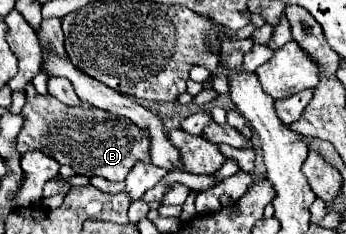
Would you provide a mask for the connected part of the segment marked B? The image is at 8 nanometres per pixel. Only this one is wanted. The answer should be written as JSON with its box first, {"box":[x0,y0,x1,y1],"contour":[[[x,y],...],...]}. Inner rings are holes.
{"box":[17,84,151,182],"contour":[[[27,84],[27,102],[21,110],[25,116],[23,132],[17,136],[17,150],[21,154],[29,150],[41,150],[47,156],[53,156],[59,164],[71,166],[77,174],[83,176],[101,176],[109,182],[123,182],[135,162],[151,162],[149,160],[149,142],[151,138],[143,128],[135,122],[115,116],[111,112],[103,112],[97,108],[89,108],[83,112],[83,104],[75,108],[67,108],[61,114],[61,104],[57,106],[55,98],[49,94],[39,94],[33,84]]]}

